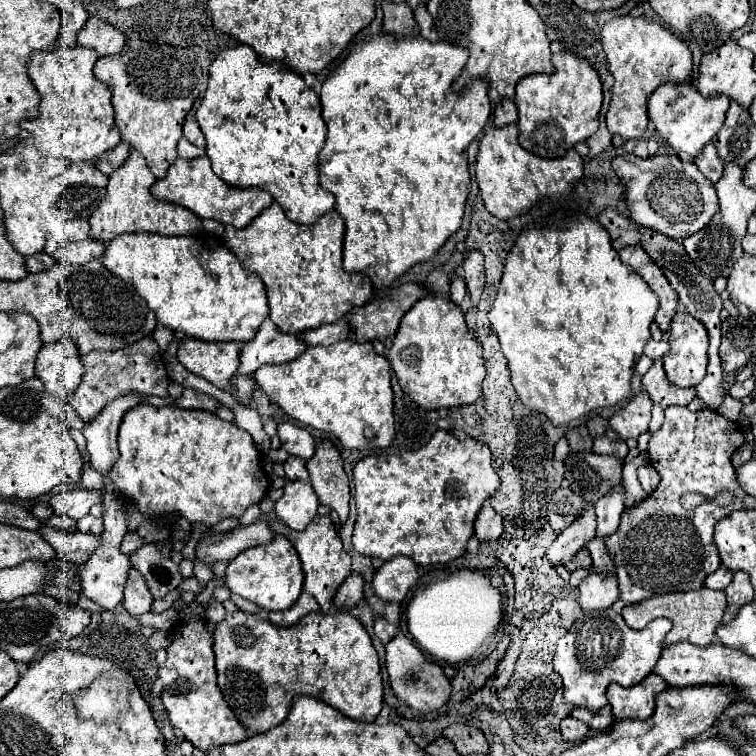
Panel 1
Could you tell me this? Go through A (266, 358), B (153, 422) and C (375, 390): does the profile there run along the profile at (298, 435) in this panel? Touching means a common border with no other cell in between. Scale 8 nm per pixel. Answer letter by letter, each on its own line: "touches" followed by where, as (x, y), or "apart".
A: apart
B: apart
C: touches (297, 423)

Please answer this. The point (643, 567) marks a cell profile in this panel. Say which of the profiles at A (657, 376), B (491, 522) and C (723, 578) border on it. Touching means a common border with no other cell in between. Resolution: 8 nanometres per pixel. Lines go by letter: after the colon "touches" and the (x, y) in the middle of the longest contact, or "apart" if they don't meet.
A: touches (675, 404)
B: apart
C: touches (712, 572)

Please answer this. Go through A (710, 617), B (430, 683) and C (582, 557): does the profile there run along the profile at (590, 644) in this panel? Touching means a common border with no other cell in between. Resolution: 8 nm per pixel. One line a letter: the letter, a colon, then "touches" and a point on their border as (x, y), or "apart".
A: touches (648, 623)
B: apart
C: apart

